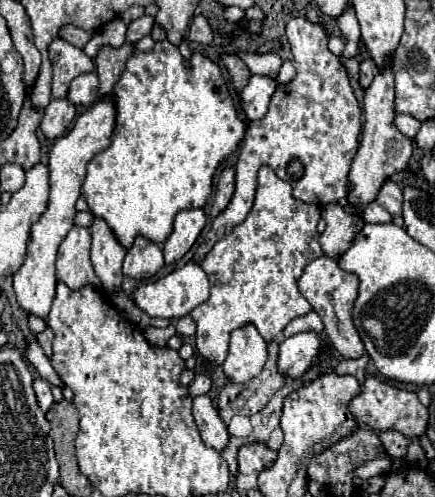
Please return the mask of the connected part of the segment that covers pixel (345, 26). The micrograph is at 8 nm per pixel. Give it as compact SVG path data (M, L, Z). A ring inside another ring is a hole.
M351 6L345 8L345 12L341 16L337 16L337 24L347 40L343 56L355 56L357 46L359 46L359 24L357 24L357 18L355 18L355 12Z

